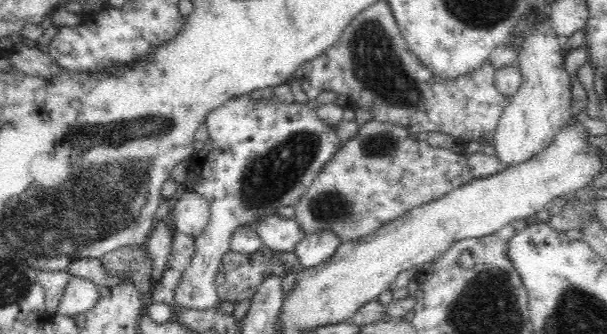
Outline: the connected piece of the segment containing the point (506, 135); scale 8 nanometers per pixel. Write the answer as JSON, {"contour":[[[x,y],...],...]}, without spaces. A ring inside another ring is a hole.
{"contour":[[[544,18],[534,25],[534,31],[528,33],[518,48],[522,83],[504,108],[494,135],[494,155],[507,167],[522,163],[544,151],[569,121],[571,78],[564,70],[562,45],[563,40],[553,31],[550,21]]]}

